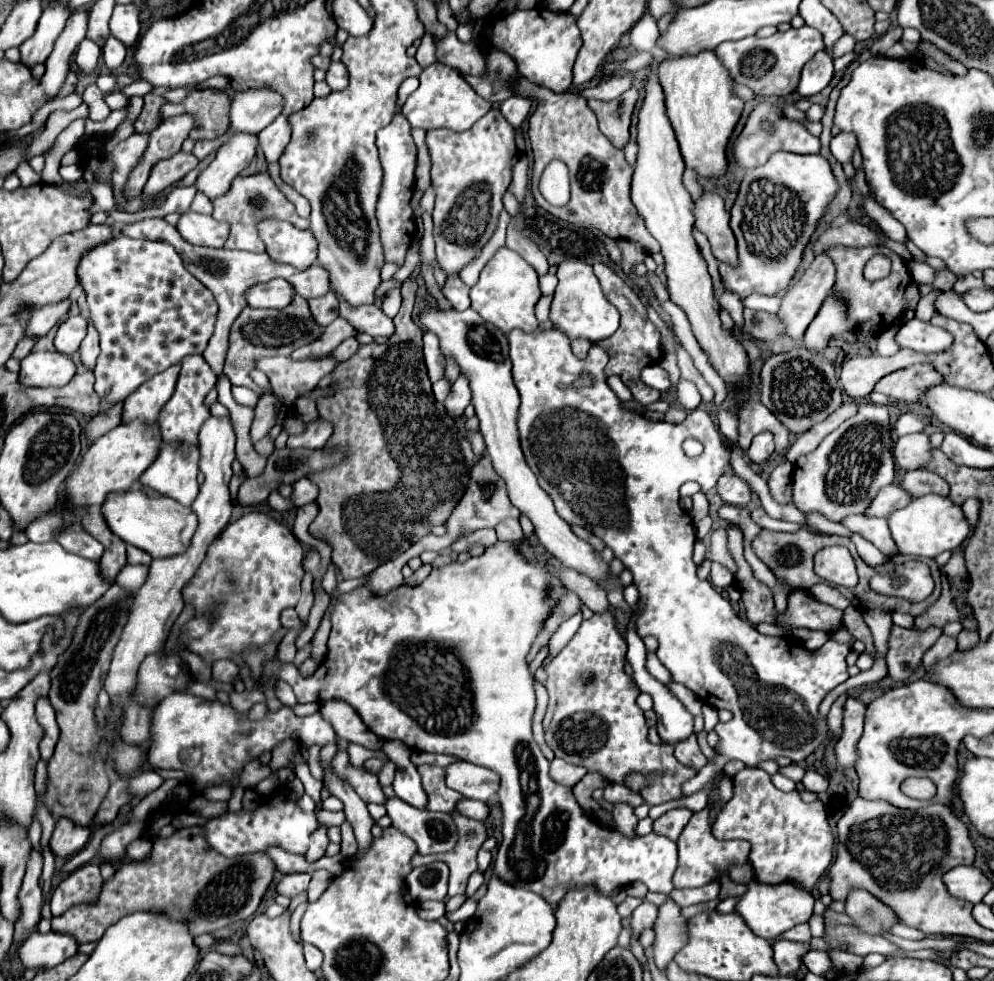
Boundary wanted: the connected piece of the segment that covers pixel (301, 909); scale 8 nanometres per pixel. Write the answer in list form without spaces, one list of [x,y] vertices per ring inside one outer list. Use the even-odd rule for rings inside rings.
[[[305,901],[304,903],[300,904],[295,911],[291,915],[290,919],[290,929],[291,932],[295,938],[295,940],[302,945],[304,944],[301,937],[300,937],[300,921],[303,916],[303,913],[305,912],[305,909],[307,908],[307,905],[309,905],[309,901]]]

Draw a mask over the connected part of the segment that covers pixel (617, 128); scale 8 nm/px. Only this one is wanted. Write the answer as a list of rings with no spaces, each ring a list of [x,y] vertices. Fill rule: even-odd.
[[[631,87],[621,97],[613,101],[599,101],[589,99],[589,107],[597,115],[601,133],[617,147],[623,149],[629,143],[629,127],[631,127],[631,115],[635,109],[635,103],[639,99],[639,91]]]

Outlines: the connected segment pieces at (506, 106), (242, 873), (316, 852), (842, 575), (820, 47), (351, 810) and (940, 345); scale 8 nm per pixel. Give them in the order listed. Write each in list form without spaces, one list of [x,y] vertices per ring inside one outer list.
[[[511,97],[507,101],[501,103],[499,111],[503,113],[503,117],[513,125],[513,127],[519,127],[527,115],[529,115],[529,109],[531,109],[531,101],[527,97]]]
[[[187,827],[175,831],[167,839],[155,839],[153,853],[143,863],[123,863],[111,881],[105,881],[103,893],[97,903],[93,905],[77,905],[71,907],[61,917],[53,917],[51,929],[57,933],[67,933],[77,939],[77,943],[99,941],[107,927],[117,923],[121,917],[137,913],[137,911],[163,911],[171,919],[181,919],[189,923],[189,931],[195,935],[213,933],[223,927],[231,927],[237,921],[247,921],[259,907],[263,895],[267,893],[273,877],[275,877],[275,863],[267,857],[267,853],[247,853],[239,857],[223,857],[215,853],[203,839],[203,827]]]
[[[321,825],[321,827],[311,835],[311,845],[309,845],[307,853],[305,853],[305,859],[307,859],[309,863],[321,859],[323,853],[325,853],[327,843],[329,843],[329,839],[327,839],[327,827]]]
[[[825,547],[815,555],[815,573],[829,585],[855,587],[857,567],[845,547]]]
[[[803,25],[801,29],[789,29],[785,33],[777,31],[767,39],[747,37],[739,41],[727,41],[715,49],[715,55],[735,83],[747,85],[751,91],[763,97],[783,97],[796,90],[803,65],[817,51],[827,51],[821,33],[813,27]]]
[[[329,769],[329,773],[323,775],[323,781],[325,781],[327,789],[331,791],[331,795],[335,795],[343,801],[343,805],[345,805],[343,811],[345,811],[347,821],[351,823],[351,827],[355,831],[355,839],[357,839],[355,857],[363,857],[363,853],[367,853],[367,849],[371,847],[371,841],[373,841],[371,827],[375,825],[375,821],[371,819],[371,815],[367,811],[367,803],[363,803],[361,797],[333,773],[333,769]]]
[[[919,319],[905,321],[897,333],[897,343],[901,347],[919,351],[919,353],[943,353],[951,347],[951,333],[933,323],[923,323]]]

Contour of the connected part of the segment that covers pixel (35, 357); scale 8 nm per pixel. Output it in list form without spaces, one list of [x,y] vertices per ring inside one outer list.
[[[33,351],[21,361],[19,381],[27,387],[63,387],[77,373],[77,363],[71,355]]]

